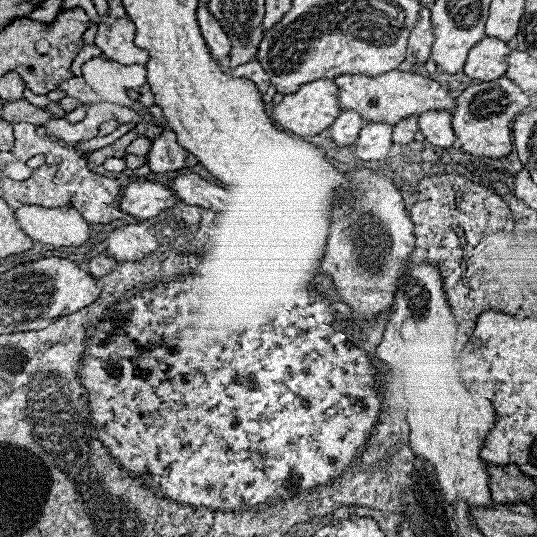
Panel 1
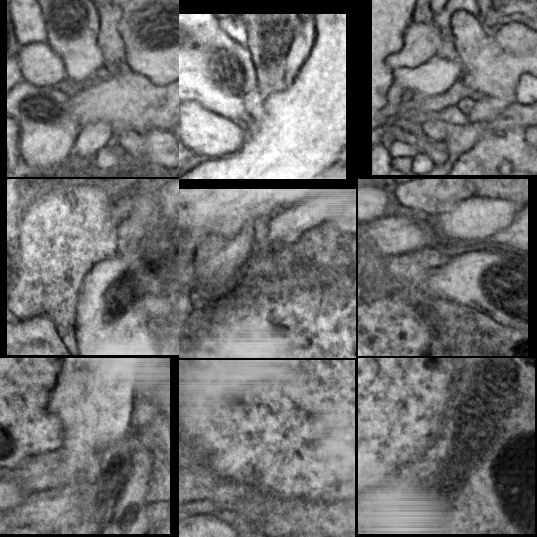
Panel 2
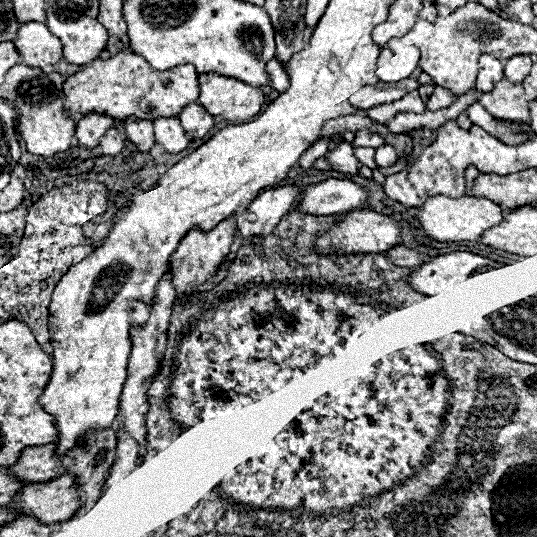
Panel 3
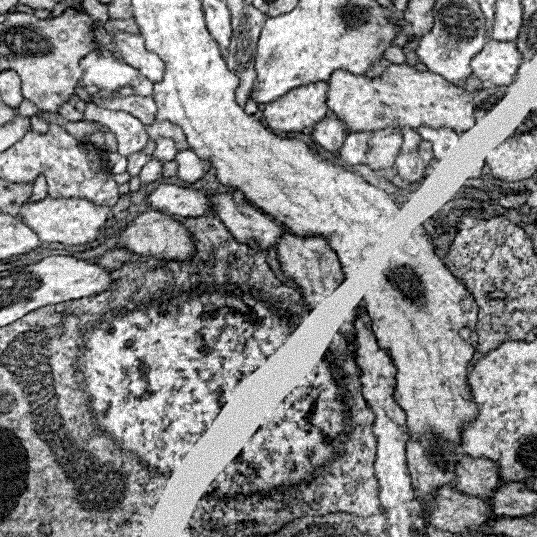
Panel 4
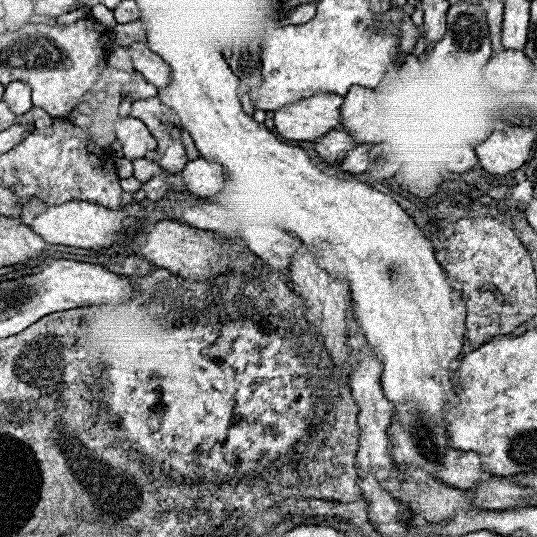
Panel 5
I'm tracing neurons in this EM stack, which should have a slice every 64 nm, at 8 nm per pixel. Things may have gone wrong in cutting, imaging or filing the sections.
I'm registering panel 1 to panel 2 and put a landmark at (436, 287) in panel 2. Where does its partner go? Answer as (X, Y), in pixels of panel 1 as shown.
(103, 296)

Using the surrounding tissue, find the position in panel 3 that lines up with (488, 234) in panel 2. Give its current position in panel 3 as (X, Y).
(478, 235)

